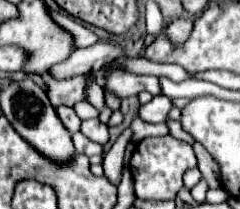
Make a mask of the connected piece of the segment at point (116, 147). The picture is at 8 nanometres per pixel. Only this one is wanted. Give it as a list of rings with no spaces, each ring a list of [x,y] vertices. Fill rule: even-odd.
[[[127,127],[123,135],[119,135],[119,139],[113,143],[113,147],[107,151],[105,159],[103,159],[103,169],[105,169],[105,177],[113,183],[119,185],[121,183],[121,169],[123,169],[123,151],[127,147],[131,139],[131,129]]]

